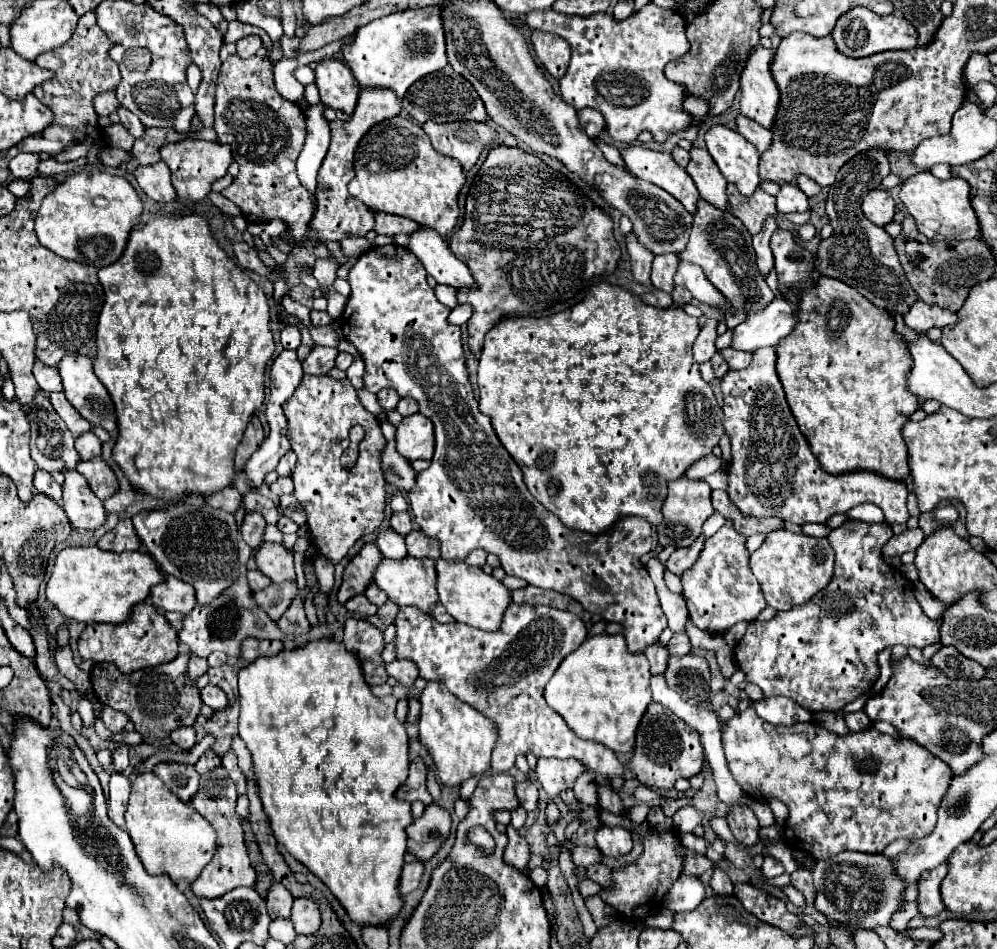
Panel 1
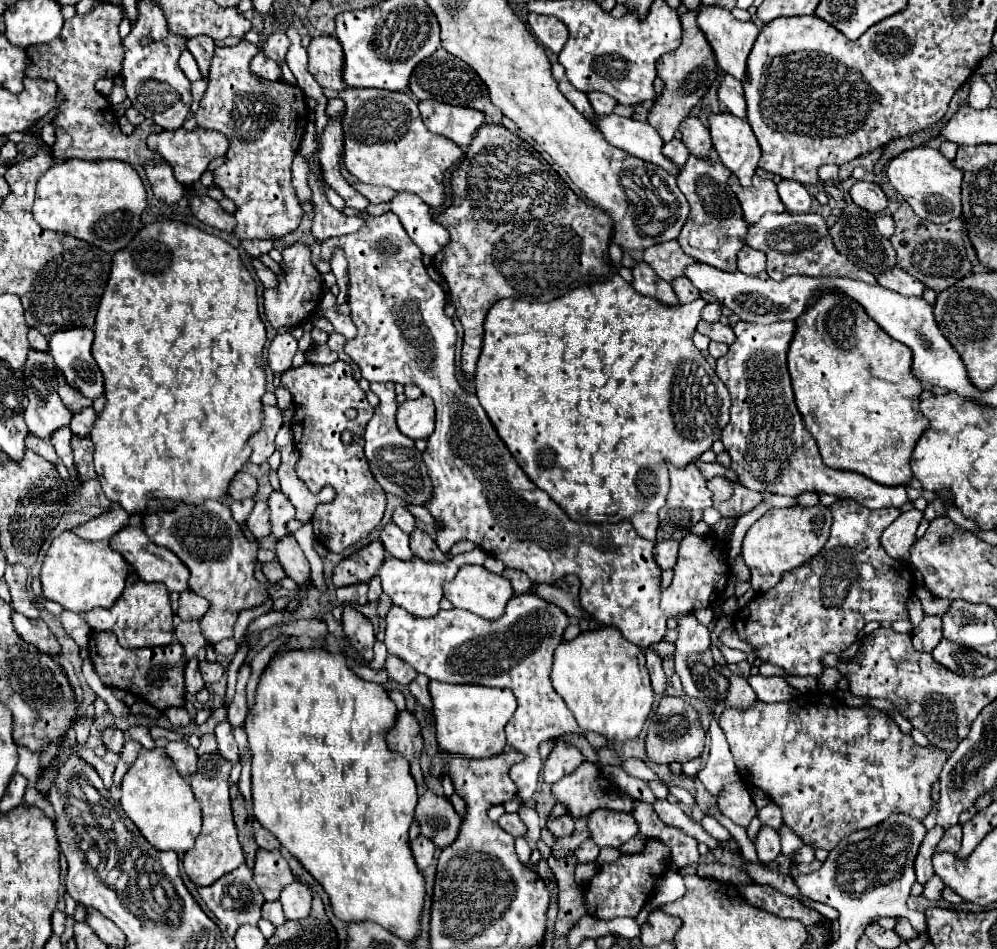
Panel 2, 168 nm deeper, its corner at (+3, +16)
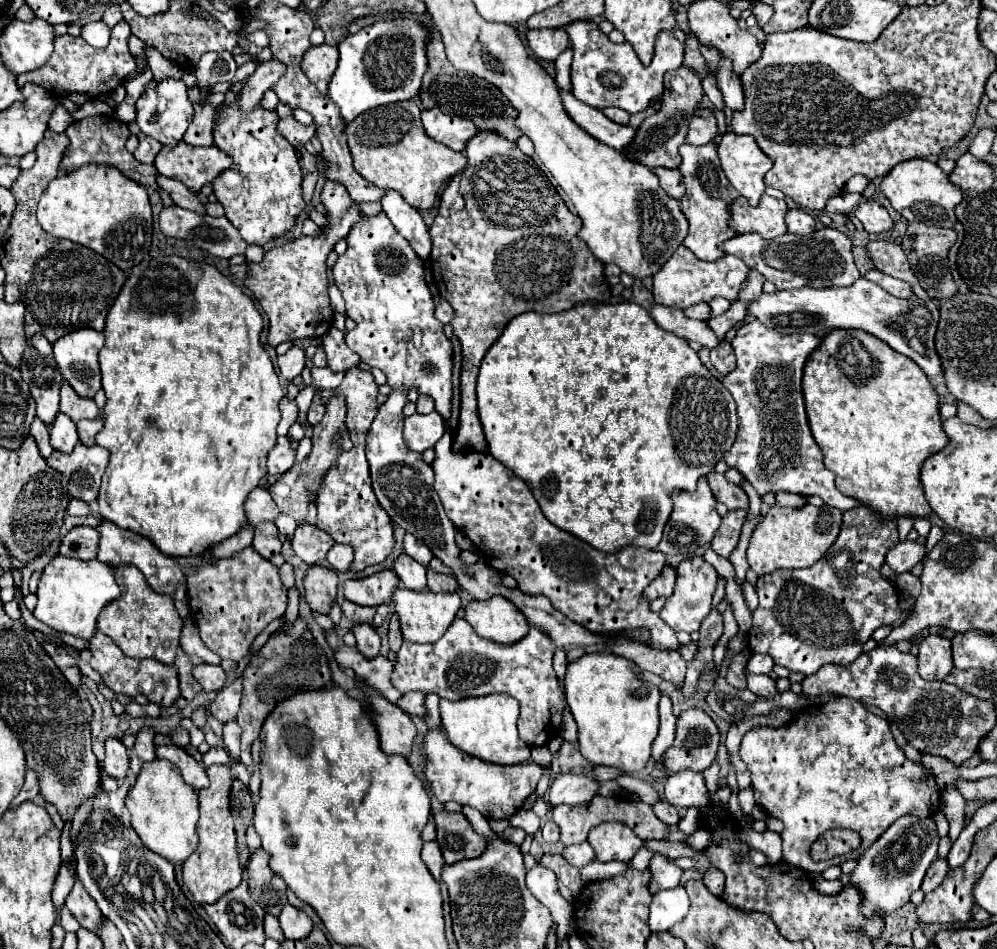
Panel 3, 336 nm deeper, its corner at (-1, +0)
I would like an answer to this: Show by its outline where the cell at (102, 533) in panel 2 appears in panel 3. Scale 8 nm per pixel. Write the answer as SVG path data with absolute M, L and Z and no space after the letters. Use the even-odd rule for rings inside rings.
M75 526L61 538L59 554L69 558L79 558L79 560L93 560L97 542L99 542L99 536L95 528Z

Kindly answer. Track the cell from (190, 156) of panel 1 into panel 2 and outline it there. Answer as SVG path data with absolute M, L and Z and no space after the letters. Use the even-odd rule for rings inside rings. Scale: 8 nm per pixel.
M179 128L179 130L163 130L159 134L151 134L149 140L147 140L147 146L153 150L153 152L159 152L173 168L173 174L175 174L175 180L189 186L189 184L195 184L201 174L207 170L209 162L217 156L223 156L229 148L229 140L221 134L221 132L215 132L215 130L205 130L205 128L195 128L195 130L185 130L185 128Z

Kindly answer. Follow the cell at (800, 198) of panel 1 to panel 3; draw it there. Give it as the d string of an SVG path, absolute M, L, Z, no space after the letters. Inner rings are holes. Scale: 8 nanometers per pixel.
M791 208L785 216L785 222L787 222L787 232L799 234L799 236L807 236L807 234L815 232L815 226L817 226L815 218L801 208Z

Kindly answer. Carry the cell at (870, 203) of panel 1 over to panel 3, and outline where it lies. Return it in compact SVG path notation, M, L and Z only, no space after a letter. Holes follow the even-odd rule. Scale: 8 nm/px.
M865 200L861 202L853 216L863 224L863 228L869 232L869 234L881 234L881 232L887 232L893 228L893 220L887 212L885 206L881 206L879 202L875 200Z

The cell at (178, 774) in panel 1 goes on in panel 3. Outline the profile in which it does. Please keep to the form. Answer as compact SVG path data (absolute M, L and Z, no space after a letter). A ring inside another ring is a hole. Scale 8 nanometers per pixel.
M171 744L169 746L157 746L157 756L167 758L173 764L177 764L183 780L189 786L193 786L195 790L201 790L209 784L205 768L201 764L197 764L197 760L191 754L187 754L183 748L177 748L177 746L171 746Z

